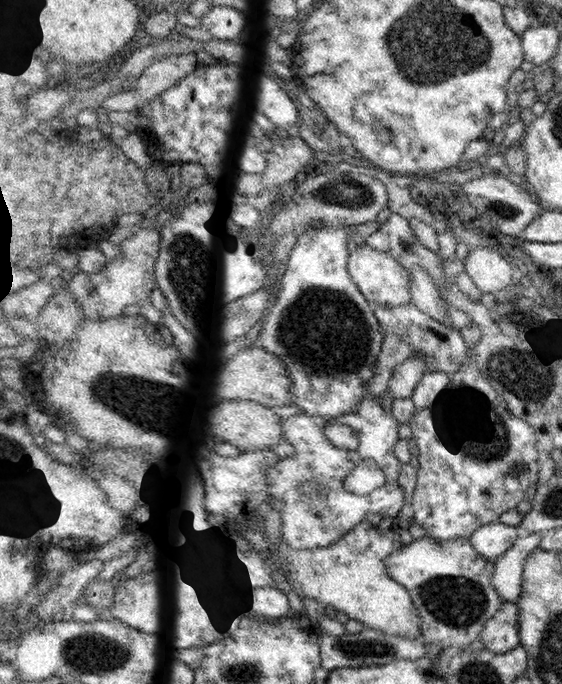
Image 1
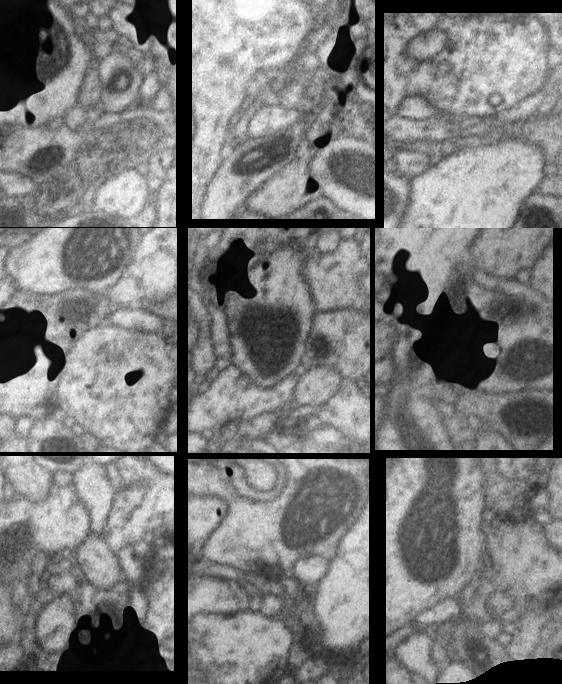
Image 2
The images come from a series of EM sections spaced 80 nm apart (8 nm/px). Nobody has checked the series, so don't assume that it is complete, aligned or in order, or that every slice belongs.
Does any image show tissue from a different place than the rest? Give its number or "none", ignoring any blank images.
none

